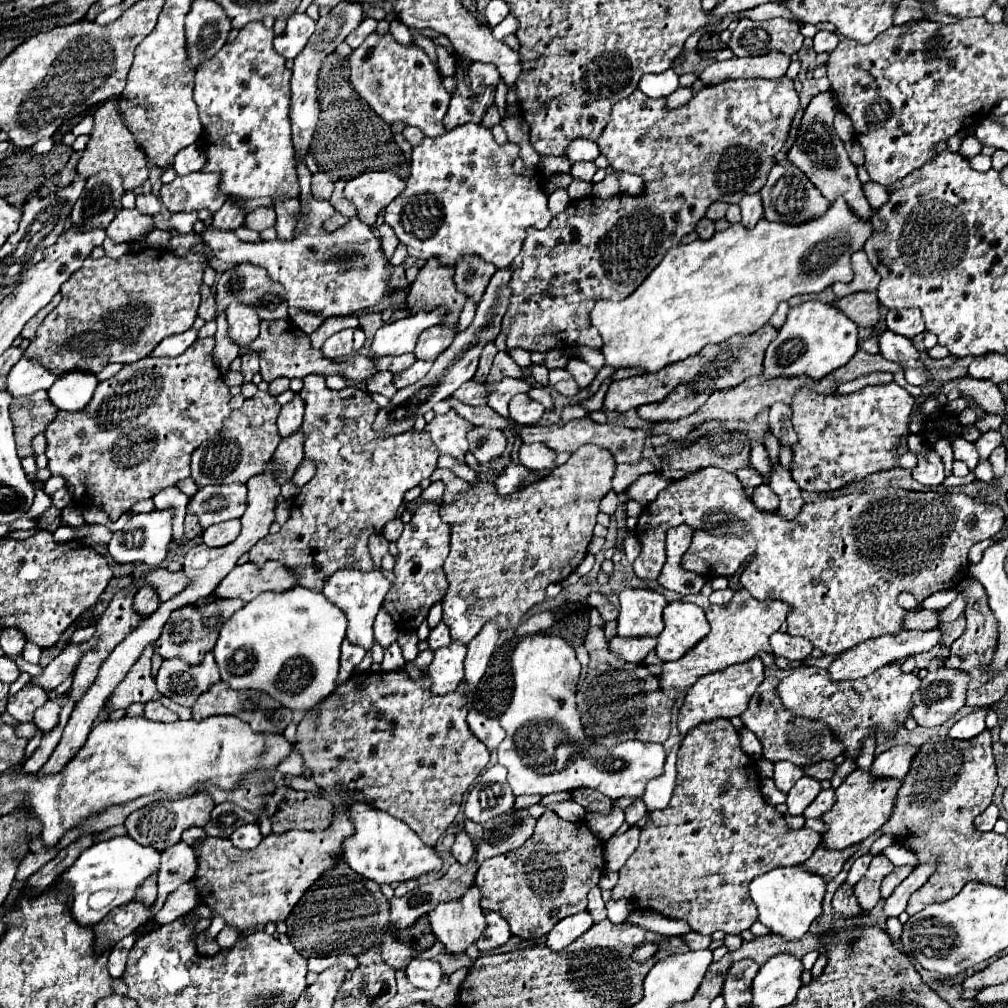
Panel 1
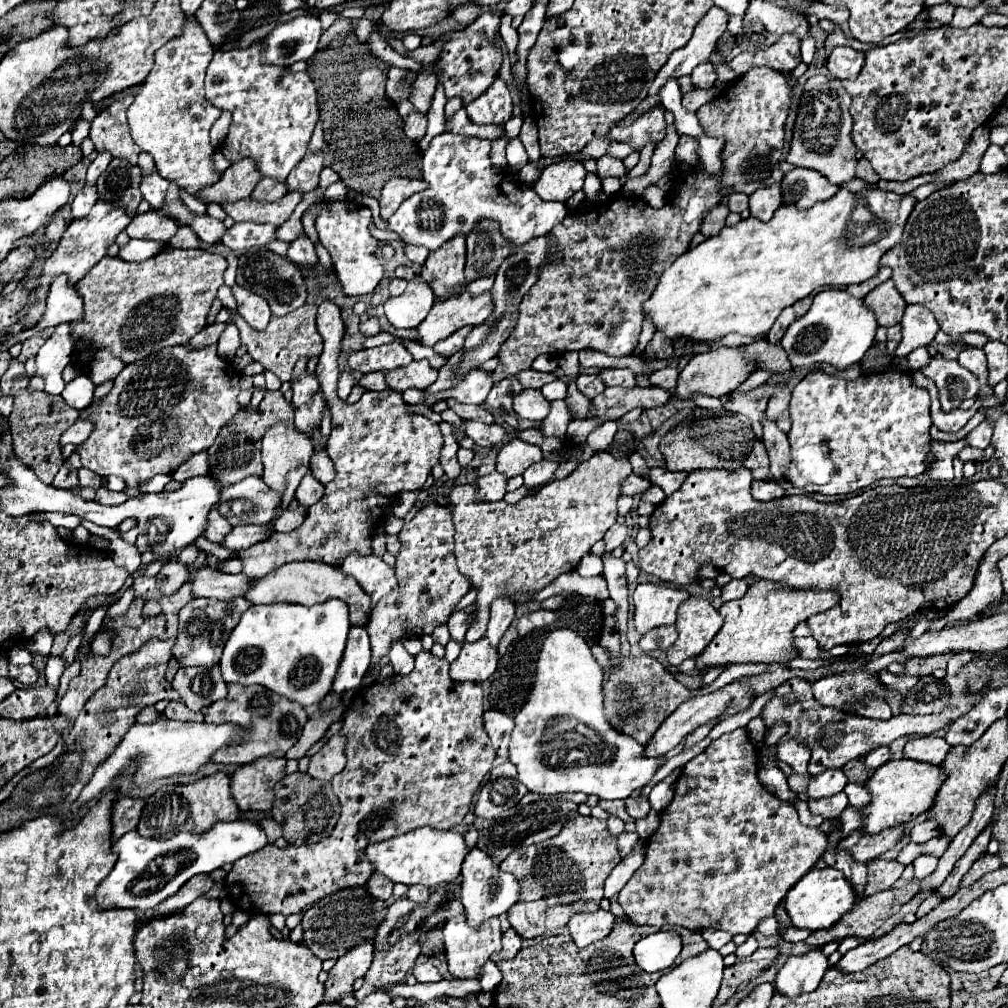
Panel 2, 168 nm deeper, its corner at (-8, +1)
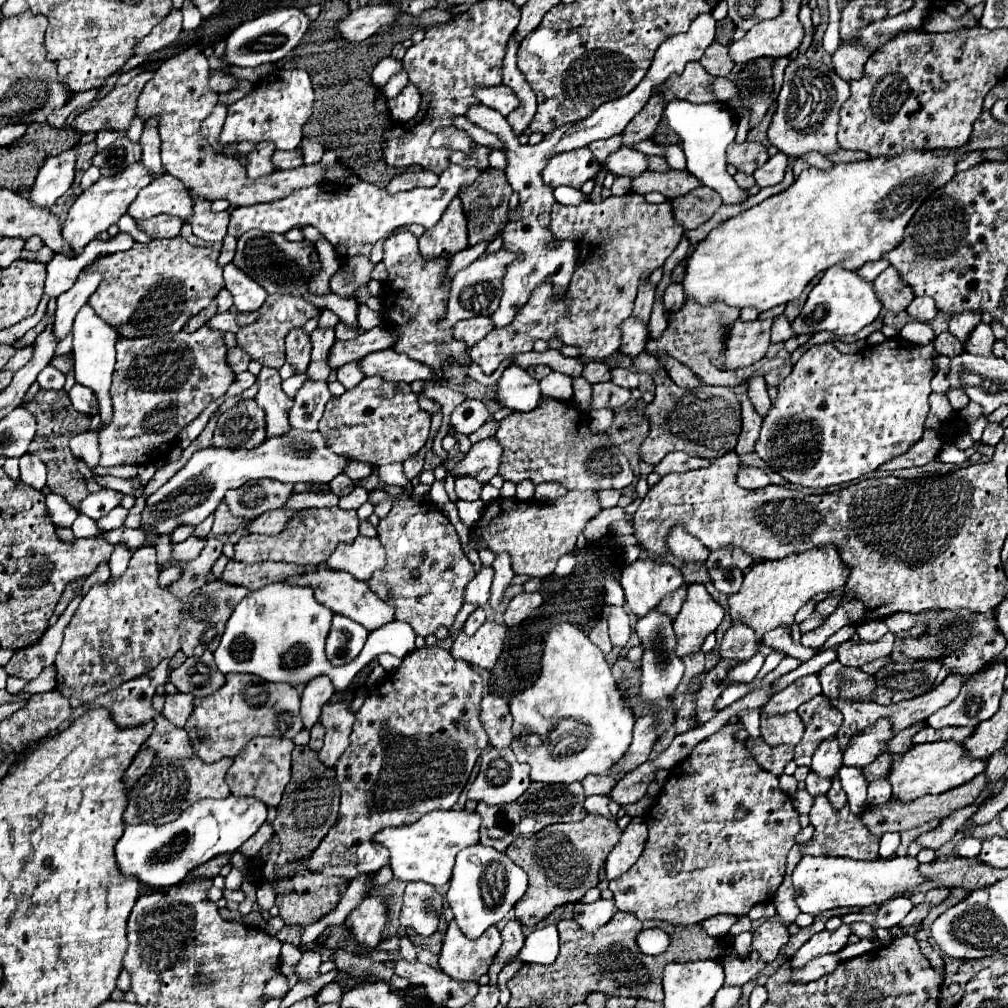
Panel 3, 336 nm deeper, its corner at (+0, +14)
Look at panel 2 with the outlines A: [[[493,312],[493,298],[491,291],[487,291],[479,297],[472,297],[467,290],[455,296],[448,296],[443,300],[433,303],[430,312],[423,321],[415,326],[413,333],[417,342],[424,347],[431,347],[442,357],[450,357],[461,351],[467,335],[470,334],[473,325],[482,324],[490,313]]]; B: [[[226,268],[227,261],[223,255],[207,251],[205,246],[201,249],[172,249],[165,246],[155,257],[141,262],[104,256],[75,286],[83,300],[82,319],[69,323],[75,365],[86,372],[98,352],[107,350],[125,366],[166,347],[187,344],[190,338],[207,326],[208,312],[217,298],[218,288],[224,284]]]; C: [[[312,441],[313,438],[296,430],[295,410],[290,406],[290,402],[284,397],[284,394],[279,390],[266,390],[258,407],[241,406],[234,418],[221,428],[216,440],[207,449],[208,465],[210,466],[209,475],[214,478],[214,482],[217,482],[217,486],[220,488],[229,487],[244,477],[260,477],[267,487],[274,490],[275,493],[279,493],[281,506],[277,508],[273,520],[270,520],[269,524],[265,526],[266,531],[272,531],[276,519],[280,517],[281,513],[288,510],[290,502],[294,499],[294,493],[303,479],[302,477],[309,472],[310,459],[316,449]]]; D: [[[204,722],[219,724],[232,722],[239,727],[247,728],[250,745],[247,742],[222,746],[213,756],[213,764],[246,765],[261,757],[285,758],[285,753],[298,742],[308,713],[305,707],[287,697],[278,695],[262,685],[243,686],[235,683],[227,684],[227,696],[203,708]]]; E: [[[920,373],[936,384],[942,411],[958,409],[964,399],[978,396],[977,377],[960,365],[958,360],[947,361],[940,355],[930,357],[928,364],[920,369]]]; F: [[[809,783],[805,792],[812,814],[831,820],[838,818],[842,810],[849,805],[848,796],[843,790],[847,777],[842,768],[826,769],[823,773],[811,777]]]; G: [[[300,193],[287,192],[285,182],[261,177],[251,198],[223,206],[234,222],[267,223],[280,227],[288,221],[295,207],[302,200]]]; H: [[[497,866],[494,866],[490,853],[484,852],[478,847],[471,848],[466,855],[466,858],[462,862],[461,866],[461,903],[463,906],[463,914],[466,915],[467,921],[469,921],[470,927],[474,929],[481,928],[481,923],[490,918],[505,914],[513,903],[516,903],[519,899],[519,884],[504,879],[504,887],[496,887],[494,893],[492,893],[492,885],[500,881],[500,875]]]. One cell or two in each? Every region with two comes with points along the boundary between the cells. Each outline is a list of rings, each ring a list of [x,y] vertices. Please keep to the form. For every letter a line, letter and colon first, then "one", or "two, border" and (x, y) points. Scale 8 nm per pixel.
A: two, border (471, 326), (461, 326), (438, 340), (431, 347)
B: one
C: two, border (294, 424), (279, 421), (262, 435), (260, 447), (261, 478)
D: one
E: one
F: two, border (842, 791), (831, 796), (809, 800)
G: two, border (287, 192), (272, 201), (260, 201), (250, 198)
H: one

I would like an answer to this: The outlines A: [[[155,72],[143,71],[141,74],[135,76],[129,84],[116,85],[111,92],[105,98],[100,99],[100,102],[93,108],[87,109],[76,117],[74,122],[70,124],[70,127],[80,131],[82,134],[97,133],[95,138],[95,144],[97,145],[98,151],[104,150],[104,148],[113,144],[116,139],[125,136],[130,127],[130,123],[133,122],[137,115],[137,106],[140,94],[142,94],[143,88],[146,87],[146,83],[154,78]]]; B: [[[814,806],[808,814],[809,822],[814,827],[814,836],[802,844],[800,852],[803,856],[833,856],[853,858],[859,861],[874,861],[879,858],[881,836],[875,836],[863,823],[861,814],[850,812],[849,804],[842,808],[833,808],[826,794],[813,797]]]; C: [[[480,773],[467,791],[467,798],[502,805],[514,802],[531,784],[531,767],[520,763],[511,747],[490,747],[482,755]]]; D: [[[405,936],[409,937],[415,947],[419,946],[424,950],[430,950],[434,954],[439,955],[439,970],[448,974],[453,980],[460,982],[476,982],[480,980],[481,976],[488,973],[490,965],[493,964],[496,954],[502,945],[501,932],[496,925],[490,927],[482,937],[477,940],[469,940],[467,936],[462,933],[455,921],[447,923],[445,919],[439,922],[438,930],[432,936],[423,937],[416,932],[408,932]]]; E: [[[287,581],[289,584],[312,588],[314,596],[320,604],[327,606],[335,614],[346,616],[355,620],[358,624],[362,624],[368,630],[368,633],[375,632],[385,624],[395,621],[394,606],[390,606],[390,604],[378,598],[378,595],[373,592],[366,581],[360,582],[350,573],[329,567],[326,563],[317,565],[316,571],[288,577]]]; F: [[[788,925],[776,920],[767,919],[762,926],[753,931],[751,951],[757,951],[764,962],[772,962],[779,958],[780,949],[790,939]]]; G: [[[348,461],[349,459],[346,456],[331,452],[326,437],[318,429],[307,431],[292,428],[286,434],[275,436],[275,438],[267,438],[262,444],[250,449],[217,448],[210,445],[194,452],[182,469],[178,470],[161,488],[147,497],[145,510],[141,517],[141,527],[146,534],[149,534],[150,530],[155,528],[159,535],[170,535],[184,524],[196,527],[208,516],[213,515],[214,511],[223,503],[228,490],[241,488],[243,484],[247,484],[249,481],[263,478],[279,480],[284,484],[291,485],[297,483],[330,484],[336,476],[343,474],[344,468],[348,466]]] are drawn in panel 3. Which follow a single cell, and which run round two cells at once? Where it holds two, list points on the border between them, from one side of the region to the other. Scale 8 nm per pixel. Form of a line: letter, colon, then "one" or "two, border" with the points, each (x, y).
A: two, border (96, 132), (101, 129), (110, 129), (124, 133)
B: one
C: one
D: two, border (447, 923), (443, 939), (439, 954)
E: one
F: one
G: one

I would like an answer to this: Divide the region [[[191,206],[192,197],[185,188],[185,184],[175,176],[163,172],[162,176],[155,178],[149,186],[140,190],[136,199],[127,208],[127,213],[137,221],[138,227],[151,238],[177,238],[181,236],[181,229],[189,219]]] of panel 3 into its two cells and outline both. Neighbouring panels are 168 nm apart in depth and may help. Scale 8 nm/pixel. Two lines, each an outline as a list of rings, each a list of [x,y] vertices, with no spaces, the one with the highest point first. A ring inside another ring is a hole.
[[[162,173],[149,186],[142,188],[132,201],[127,213],[135,221],[145,220],[158,214],[171,214],[187,221],[191,213],[192,197],[185,184],[178,178]]]
[[[158,214],[152,218],[138,220],[138,227],[153,239],[177,238],[185,220],[171,214]]]

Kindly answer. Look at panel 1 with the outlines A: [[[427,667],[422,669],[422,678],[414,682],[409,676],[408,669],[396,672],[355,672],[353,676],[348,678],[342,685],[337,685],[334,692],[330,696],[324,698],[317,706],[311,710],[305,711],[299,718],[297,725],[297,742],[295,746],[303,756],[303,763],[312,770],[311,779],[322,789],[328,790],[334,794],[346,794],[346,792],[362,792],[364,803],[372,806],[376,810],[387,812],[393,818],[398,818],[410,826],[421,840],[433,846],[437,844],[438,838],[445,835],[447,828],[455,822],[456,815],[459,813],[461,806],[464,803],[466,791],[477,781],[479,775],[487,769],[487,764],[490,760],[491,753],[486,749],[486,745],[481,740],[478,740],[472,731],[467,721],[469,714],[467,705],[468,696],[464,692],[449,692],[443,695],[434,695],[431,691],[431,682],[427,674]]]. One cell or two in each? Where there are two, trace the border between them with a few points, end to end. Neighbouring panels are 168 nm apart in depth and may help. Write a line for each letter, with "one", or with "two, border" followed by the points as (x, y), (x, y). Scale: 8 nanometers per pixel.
A: one

